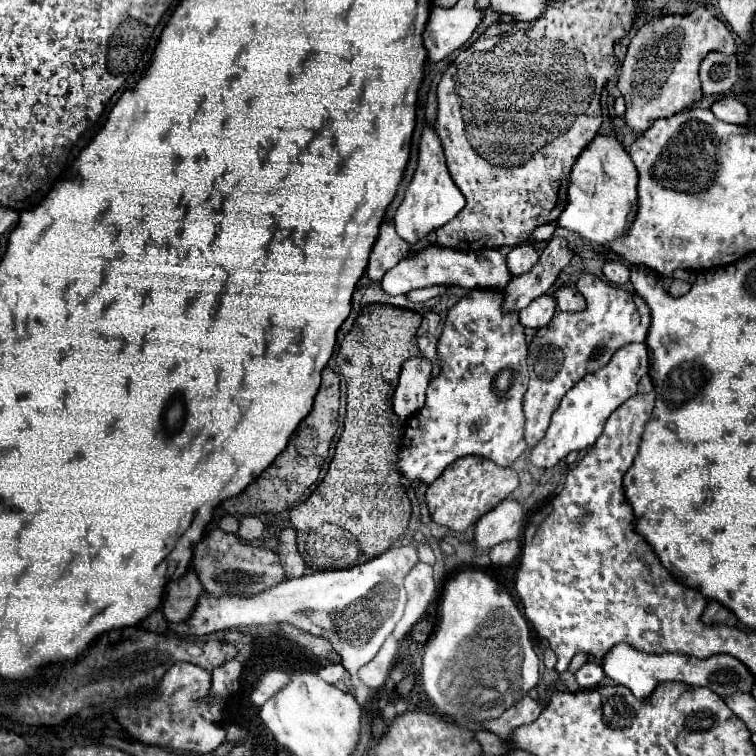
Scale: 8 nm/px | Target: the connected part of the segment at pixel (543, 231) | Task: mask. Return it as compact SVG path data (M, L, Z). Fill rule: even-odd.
M556 223L542 225L542 227L538 227L538 229L536 229L536 231L530 235L530 241L548 241L548 239L552 237L554 229L556 229Z

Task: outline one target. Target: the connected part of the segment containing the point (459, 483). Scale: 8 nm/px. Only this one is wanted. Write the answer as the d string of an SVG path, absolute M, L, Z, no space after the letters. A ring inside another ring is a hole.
M468 455L456 459L444 469L444 473L428 487L426 501L432 513L432 519L438 525L446 525L454 531L466 531L472 527L484 513L492 511L502 499L506 499L518 487L518 475L510 467L498 467L496 463Z

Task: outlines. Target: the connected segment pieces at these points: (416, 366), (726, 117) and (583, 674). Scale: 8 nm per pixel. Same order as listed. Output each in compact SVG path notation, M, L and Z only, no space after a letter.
M424 357L408 359L402 365L400 383L394 393L394 411L400 421L406 421L410 415L418 413L424 407L424 393L430 381L430 363Z
M730 95L718 99L710 109L712 109L712 113L714 113L720 121L726 121L726 123L744 125L744 123L748 123L748 119L750 119L746 105L740 103L738 99L730 97Z
M584 663L578 671L576 671L576 679L580 683L582 689L596 689L604 683L604 671L600 663Z

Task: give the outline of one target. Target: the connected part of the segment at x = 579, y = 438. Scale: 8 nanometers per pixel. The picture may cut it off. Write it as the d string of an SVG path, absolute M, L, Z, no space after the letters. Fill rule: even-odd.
M632 343L632 345L624 345L624 349L618 349L612 355L612 361L604 365L604 369L598 369L596 373L582 377L560 401L560 407L552 415L552 423L544 439L530 451L530 463L536 467L554 467L570 451L590 449L600 437L610 413L618 409L626 399L636 395L638 381L642 375L648 373L648 365L650 359L646 345Z

